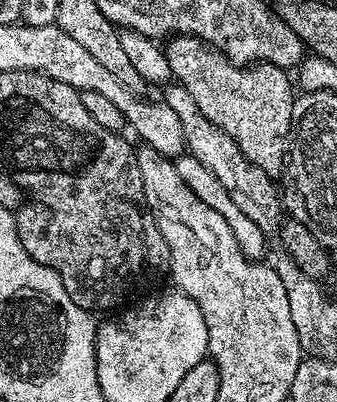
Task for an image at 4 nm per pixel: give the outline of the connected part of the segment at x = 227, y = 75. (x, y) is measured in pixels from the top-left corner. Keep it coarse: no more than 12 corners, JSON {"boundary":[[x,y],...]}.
{"boundary":[[194,36],[169,71],[274,178],[293,131],[290,73],[242,66]]}

